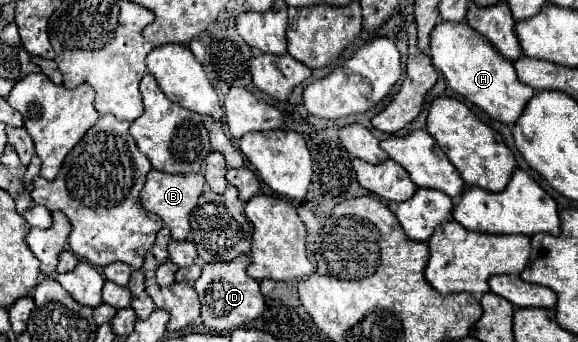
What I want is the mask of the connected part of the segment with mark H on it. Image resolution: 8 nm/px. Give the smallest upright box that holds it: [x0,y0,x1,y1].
[430,24,534,124]

